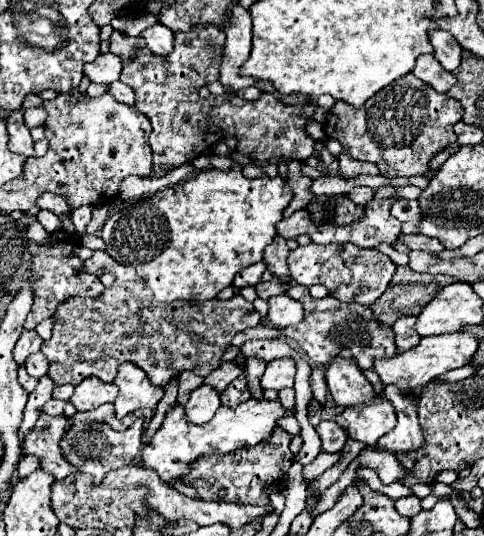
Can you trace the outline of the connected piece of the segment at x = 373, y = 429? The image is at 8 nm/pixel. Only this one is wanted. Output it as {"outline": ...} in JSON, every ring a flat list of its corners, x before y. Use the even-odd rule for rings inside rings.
{"outline":[[379,399,367,407,349,407,335,417,335,423,345,429,351,439,365,445,375,445,381,435,391,431,397,423,393,405,387,399]]}

